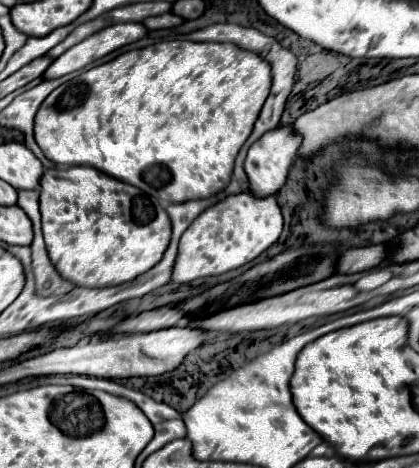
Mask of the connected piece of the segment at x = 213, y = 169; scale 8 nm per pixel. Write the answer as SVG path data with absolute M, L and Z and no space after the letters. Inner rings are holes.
M161 41L151 47L139 49L139 51L127 51L115 57L109 63L97 65L71 81L59 85L41 105L35 117L35 139L39 147L43 149L45 157L51 159L57 165L91 165L99 171L105 171L107 175L113 175L125 183L131 183L139 187L141 191L157 197L157 199L169 199L175 203L191 201L191 199L207 199L211 195L217 195L219 191L229 185L233 175L233 161L247 141L247 137L253 131L253 123L257 121L257 115L269 95L271 87L271 67L267 61L263 61L257 53L239 49L233 43L193 43L193 41Z

